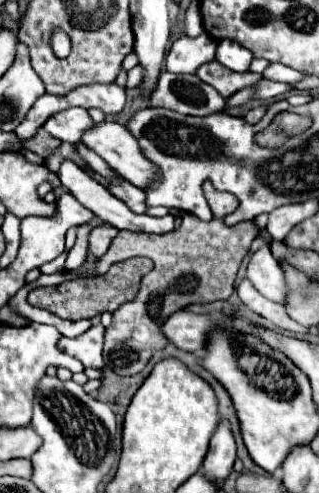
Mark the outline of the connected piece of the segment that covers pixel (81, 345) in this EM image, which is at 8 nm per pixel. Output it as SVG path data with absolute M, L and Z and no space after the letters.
M98 323L90 327L86 333L74 339L60 339L60 349L72 357L76 357L84 367L102 369L102 339L104 339L104 327Z

